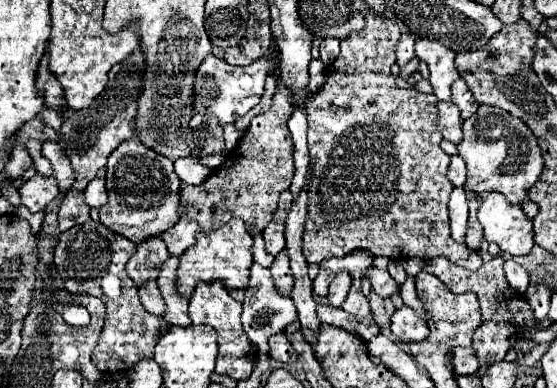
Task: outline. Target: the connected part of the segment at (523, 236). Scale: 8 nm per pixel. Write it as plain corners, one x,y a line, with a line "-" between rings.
490,194
478,210
478,220
484,228
484,238
496,242
502,252
512,256
528,254
534,246
532,220
520,206
512,206
502,194

